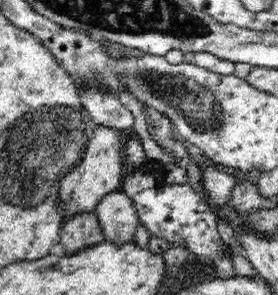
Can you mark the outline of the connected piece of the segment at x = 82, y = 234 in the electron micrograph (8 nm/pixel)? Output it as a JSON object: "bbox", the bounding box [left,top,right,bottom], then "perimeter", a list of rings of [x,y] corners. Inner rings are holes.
{"bbox":[59,212,105,254],"perimeter":[[[95,212],[79,213],[63,222],[59,242],[65,249],[65,254],[77,254],[88,247],[105,242],[101,229],[98,229]]]}

